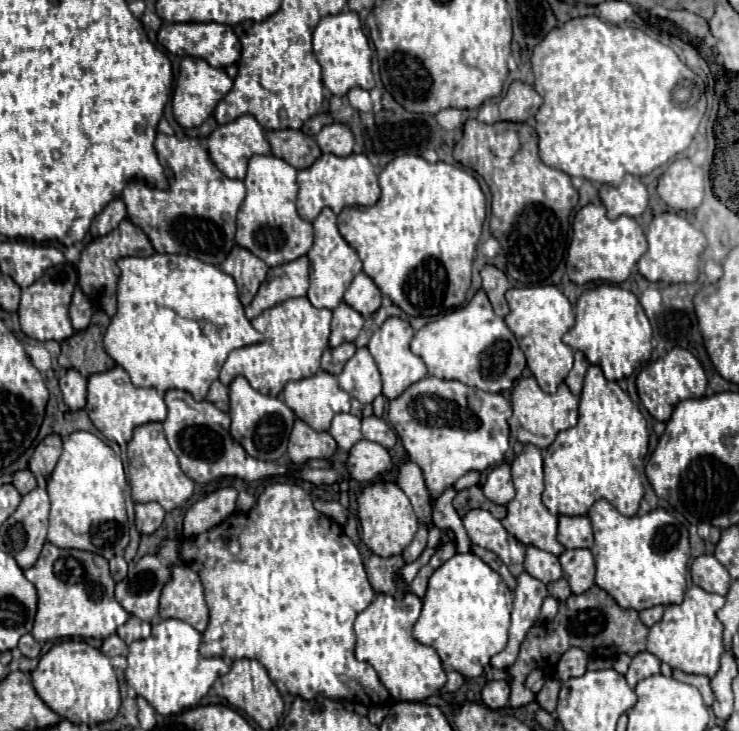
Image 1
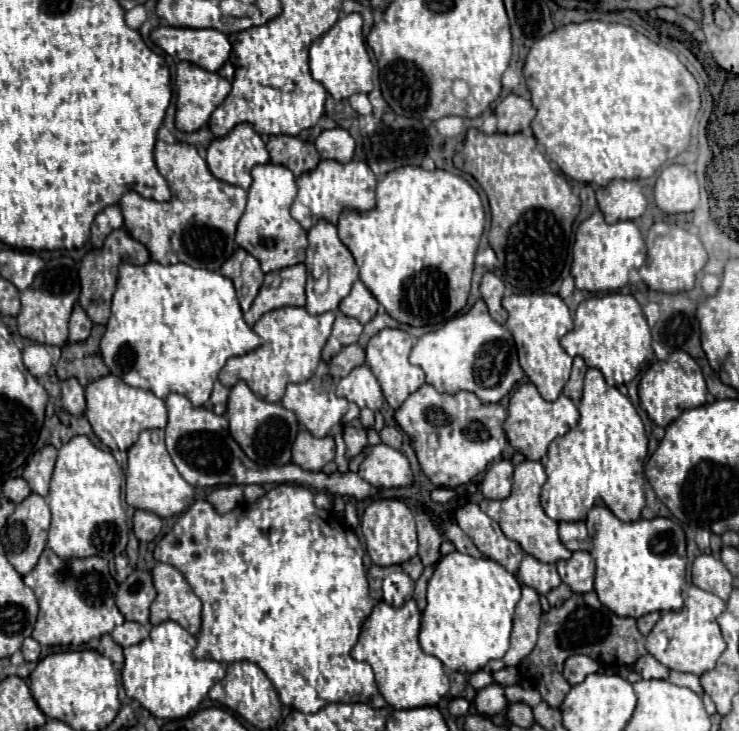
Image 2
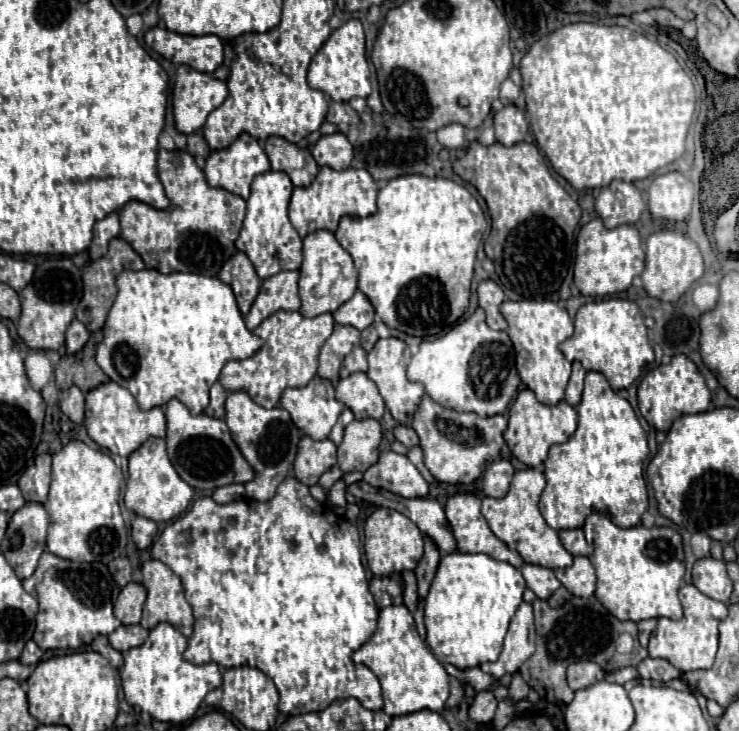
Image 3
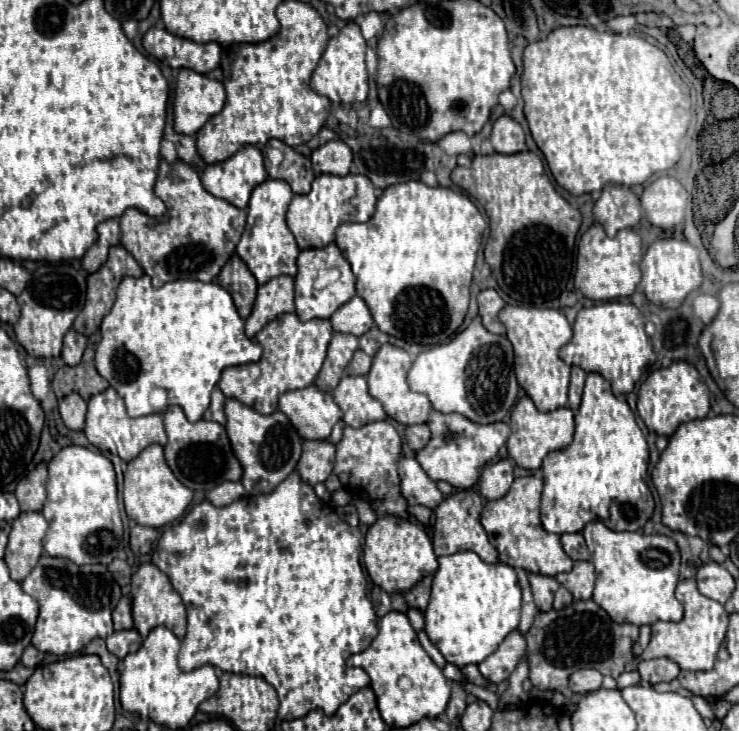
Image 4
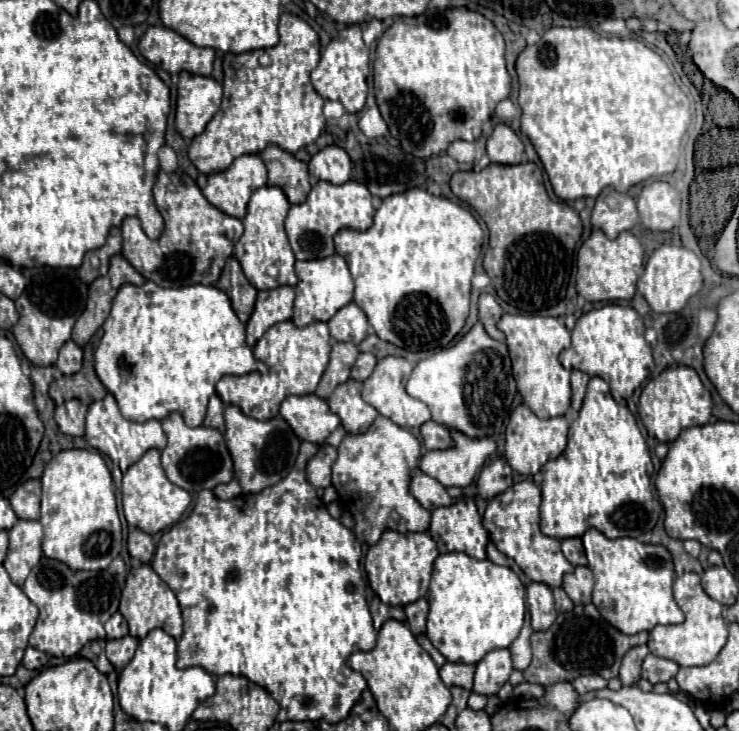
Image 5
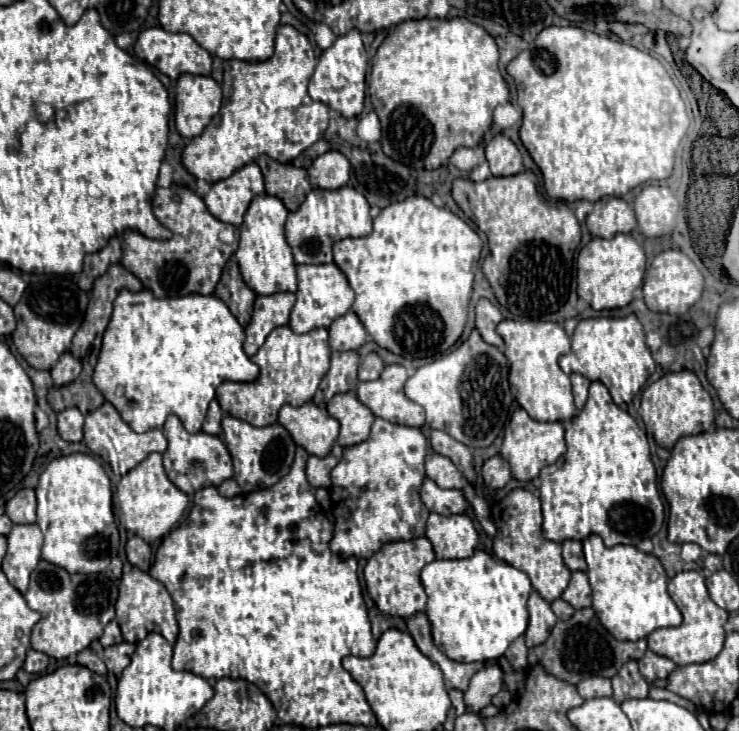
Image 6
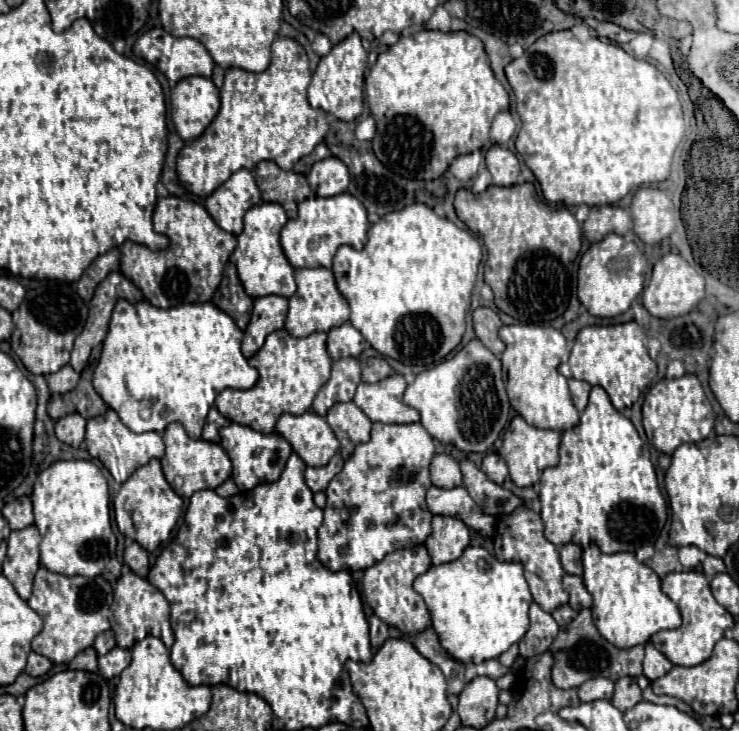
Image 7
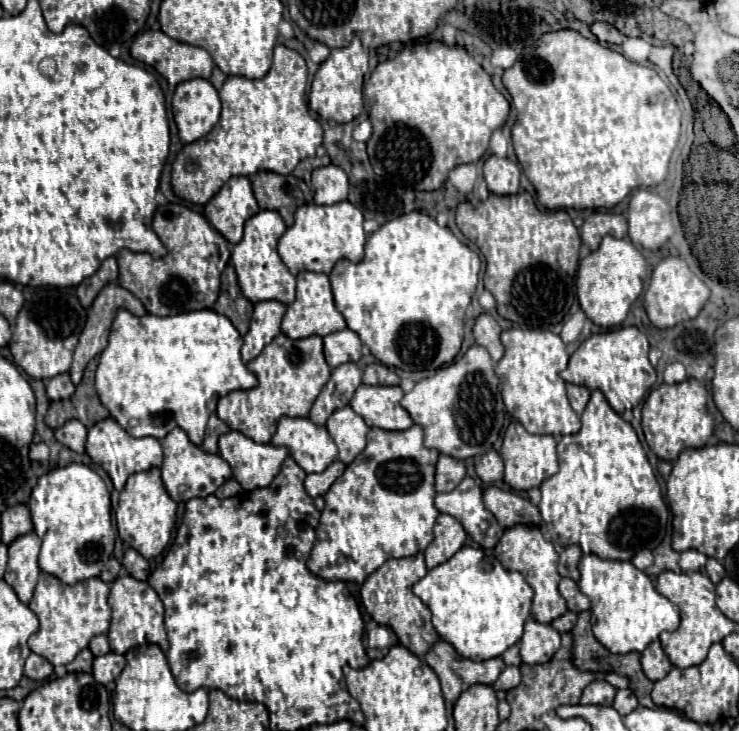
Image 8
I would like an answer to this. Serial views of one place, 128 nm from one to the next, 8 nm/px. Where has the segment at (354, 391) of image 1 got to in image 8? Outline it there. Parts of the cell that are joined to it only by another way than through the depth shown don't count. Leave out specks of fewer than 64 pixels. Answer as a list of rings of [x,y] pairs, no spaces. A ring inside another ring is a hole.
[[[350,406],[336,410],[328,418],[326,428],[338,446],[338,460],[344,464],[350,464],[364,450],[366,434],[370,430],[364,418],[358,416]]]

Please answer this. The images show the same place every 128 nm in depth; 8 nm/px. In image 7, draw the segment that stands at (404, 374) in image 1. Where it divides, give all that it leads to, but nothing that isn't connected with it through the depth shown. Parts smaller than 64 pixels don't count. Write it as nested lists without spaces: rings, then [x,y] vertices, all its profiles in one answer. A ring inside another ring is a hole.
[[[390,374],[388,378],[376,384],[362,382],[354,394],[354,402],[372,422],[384,422],[384,424],[420,422],[418,410],[402,402],[404,388],[406,388],[404,376]]]

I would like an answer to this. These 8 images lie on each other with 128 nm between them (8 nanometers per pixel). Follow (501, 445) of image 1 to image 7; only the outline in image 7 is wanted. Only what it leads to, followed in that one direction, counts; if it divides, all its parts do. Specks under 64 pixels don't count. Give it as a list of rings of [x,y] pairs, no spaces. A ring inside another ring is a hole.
[[[436,454],[430,464],[432,484],[438,488],[456,488],[462,486],[462,472],[458,462],[452,456]]]

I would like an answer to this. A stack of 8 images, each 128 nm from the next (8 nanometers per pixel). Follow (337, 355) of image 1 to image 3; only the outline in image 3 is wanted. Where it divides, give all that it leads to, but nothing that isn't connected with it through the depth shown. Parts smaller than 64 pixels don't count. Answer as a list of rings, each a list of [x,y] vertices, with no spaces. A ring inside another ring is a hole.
[[[356,346],[344,360],[342,360],[342,368],[340,368],[340,378],[346,378],[354,372],[366,372],[368,370],[368,362],[366,362],[366,352],[362,346]]]

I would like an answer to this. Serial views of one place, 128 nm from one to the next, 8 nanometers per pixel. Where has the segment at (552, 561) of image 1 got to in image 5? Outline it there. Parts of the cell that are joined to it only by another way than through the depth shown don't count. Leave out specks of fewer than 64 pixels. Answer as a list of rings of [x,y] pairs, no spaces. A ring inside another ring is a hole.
[[[530,582],[528,586],[528,606],[532,614],[532,628],[550,628],[552,622],[556,620],[556,610],[554,610],[554,598],[550,586],[542,582]]]

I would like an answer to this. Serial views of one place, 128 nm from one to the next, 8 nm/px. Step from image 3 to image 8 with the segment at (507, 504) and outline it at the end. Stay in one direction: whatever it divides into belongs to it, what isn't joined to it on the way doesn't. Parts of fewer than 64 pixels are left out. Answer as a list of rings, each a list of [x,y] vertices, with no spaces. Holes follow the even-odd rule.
[[[516,524],[512,528],[506,528],[494,548],[494,554],[500,560],[500,564],[504,564],[504,568],[518,570],[524,574],[526,582],[534,590],[532,616],[536,616],[536,620],[548,620],[548,624],[550,624],[554,618],[562,616],[568,610],[566,600],[558,592],[558,582],[560,582],[558,552],[556,552],[554,544],[550,540],[546,540],[546,536],[542,534],[542,530],[538,526]]]

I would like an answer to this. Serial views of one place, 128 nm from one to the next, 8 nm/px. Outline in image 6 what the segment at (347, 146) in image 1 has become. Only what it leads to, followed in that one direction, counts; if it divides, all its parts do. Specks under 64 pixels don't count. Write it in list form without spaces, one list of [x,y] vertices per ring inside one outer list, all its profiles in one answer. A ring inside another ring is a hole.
[[[330,150],[312,162],[312,166],[308,168],[308,178],[314,188],[342,188],[350,178],[350,162],[338,150]]]

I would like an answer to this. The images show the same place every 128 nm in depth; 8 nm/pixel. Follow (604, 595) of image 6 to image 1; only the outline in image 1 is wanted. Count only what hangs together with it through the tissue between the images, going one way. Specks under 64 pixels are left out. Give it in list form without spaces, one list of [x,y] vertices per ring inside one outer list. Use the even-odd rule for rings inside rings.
[[[598,500],[588,512],[594,528],[596,584],[622,608],[644,610],[656,604],[680,604],[686,590],[690,560],[688,530],[664,508],[642,516],[622,516],[608,500]]]

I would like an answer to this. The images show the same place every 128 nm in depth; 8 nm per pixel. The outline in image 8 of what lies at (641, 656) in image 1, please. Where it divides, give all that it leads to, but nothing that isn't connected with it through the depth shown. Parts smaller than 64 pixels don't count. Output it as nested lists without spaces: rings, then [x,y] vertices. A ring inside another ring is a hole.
[[[658,640],[650,642],[646,646],[646,650],[642,652],[642,670],[644,670],[644,674],[652,682],[656,682],[656,680],[662,680],[670,672],[670,668],[672,668],[672,664],[670,664],[668,656],[664,654],[660,642]]]

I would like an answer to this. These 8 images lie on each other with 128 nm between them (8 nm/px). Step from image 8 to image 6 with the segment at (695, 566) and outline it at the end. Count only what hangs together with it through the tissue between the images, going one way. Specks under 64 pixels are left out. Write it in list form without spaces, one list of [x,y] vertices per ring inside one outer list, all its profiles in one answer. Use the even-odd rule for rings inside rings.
[[[682,544],[682,560],[696,562],[702,558],[702,548],[698,544]]]

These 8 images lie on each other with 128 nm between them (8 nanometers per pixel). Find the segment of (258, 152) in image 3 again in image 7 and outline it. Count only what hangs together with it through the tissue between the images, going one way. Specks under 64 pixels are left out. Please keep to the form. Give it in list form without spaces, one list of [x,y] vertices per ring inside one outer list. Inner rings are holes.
[[[238,170],[204,200],[204,206],[222,230],[238,236],[246,210],[260,202],[262,196],[254,174],[250,170]]]

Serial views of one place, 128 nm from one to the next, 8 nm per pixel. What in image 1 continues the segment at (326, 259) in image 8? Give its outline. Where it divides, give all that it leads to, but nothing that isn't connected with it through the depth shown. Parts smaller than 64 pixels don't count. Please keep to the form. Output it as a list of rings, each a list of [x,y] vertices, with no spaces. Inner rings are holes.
[[[322,154],[312,166],[298,170],[298,214],[312,222],[322,208],[332,208],[340,214],[346,206],[372,206],[380,198],[378,174],[374,164],[364,154],[350,154],[350,156],[336,156],[336,154]]]

